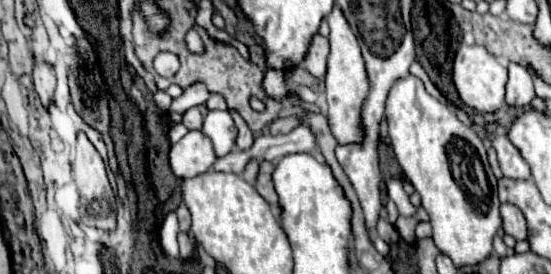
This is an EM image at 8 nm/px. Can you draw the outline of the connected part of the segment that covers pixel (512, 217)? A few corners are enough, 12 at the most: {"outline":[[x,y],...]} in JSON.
{"outline":[[501,205],[503,229],[517,241],[527,239],[527,221],[519,207]]}

